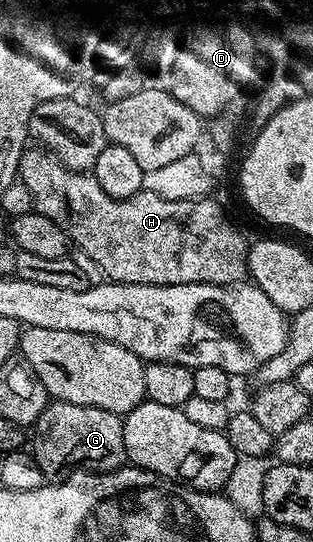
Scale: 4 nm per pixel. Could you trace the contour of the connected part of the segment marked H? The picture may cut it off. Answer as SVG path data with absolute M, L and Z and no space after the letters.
M43 147L25 148L22 159L20 160L20 171L18 179L30 191L32 196L33 210L42 215L46 215L46 219L54 219L54 223L58 223L58 227L62 227L62 231L66 231L69 242L73 246L76 245L105 273L107 280L112 283L122 285L189 285L190 283L202 283L203 285L235 285L243 282L248 277L248 247L249 242L244 241L244 237L228 222L228 217L224 214L224 209L218 202L213 199L197 199L195 201L175 201L174 199L162 199L153 193L141 192L138 195L130 195L130 199L110 199L110 195L106 195L106 191L102 191L102 187L98 187L98 179L94 179L91 172L85 171L79 173L73 169L67 169L64 164L59 161L54 154L49 153Z

